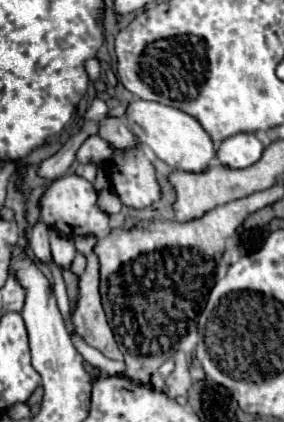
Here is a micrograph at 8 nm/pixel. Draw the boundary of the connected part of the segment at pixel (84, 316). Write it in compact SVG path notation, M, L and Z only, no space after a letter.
M88 235L88 237L76 237L74 239L76 243L76 249L82 251L88 259L88 265L86 265L86 271L84 275L80 275L80 299L78 299L78 307L74 311L74 327L76 327L76 333L90 345L90 347L96 347L100 353L104 353L106 357L110 359L122 359L122 353L116 345L116 339L112 335L112 329L108 327L108 321L106 321L106 315L104 315L104 309L102 309L102 303L100 303L100 291L98 291L98 257L94 255L92 247L96 243L96 237Z

